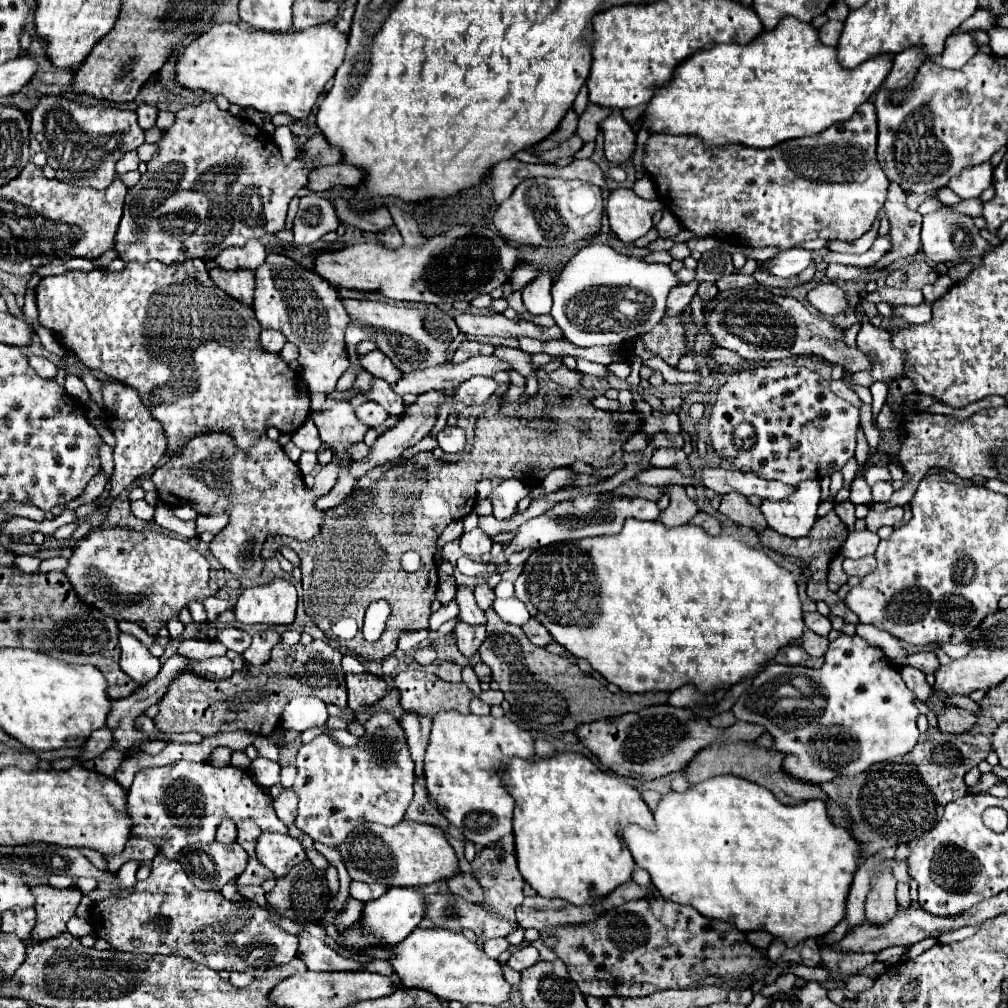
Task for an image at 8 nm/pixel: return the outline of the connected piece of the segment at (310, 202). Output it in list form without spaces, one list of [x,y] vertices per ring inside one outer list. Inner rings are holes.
[[[318,193],[302,197],[292,225],[294,243],[308,245],[318,241],[320,235],[326,235],[326,227],[332,227],[332,213],[336,213],[332,203]]]

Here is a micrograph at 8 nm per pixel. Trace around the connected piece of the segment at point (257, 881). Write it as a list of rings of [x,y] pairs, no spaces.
[[[248,863],[246,871],[236,879],[236,883],[240,887],[244,887],[244,885],[262,885],[266,879],[274,879],[270,869],[266,869],[260,863]]]

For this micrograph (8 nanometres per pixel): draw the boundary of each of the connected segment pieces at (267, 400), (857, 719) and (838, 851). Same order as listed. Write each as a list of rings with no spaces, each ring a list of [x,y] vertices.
[[[202,259],[186,261],[180,269],[172,269],[172,265],[160,265],[160,261],[148,261],[148,263],[130,261],[118,273],[106,273],[104,275],[102,271],[88,271],[88,273],[86,271],[66,271],[62,275],[44,277],[36,287],[36,307],[38,307],[38,313],[40,313],[40,325],[50,329],[58,337],[58,343],[62,347],[70,349],[82,361],[82,365],[86,365],[88,369],[94,369],[94,371],[102,371],[108,377],[112,377],[112,379],[116,379],[124,385],[136,387],[136,391],[140,393],[140,399],[144,401],[146,409],[150,409],[150,413],[158,421],[162,421],[162,425],[166,429],[168,457],[174,457],[176,453],[180,453],[188,445],[188,441],[202,435],[204,429],[228,433],[234,439],[238,449],[248,449],[258,441],[258,437],[262,437],[266,433],[268,427],[276,427],[280,433],[292,435],[308,419],[310,397],[308,397],[308,387],[304,385],[302,377],[298,375],[298,379],[296,379],[296,371],[290,369],[290,365],[284,365],[280,355],[264,353],[260,349],[260,341],[258,341],[260,323],[256,321],[252,307],[246,307],[244,303],[228,297],[222,289],[216,289],[214,281],[206,273],[206,263]]]
[[[840,635],[830,643],[820,669],[790,667],[790,665],[768,665],[752,685],[738,697],[732,707],[738,721],[762,725],[774,739],[770,751],[784,753],[782,769],[800,781],[820,785],[836,777],[852,777],[866,771],[870,765],[890,761],[906,755],[918,741],[916,719],[920,715],[914,693],[904,685],[900,669],[884,655],[882,649],[866,643],[862,637]]]
[[[718,775],[692,785],[686,793],[670,791],[664,795],[654,811],[654,819],[654,833],[628,825],[624,839],[636,865],[650,873],[662,897],[692,905],[704,917],[734,923],[744,933],[764,929],[780,937],[788,947],[808,937],[818,939],[844,919],[846,897],[862,849],[848,829],[832,823],[824,801],[810,799],[788,807],[760,785],[732,775]]]

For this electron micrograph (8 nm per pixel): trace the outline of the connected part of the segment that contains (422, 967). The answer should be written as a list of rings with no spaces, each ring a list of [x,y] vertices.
[[[416,927],[404,943],[388,947],[396,953],[390,965],[402,979],[404,987],[424,989],[446,1001],[460,1001],[462,1005],[482,1003],[500,1007],[510,999],[510,983],[502,975],[502,967],[496,959],[488,957],[480,945],[468,941],[460,933],[448,929],[420,929]]]

